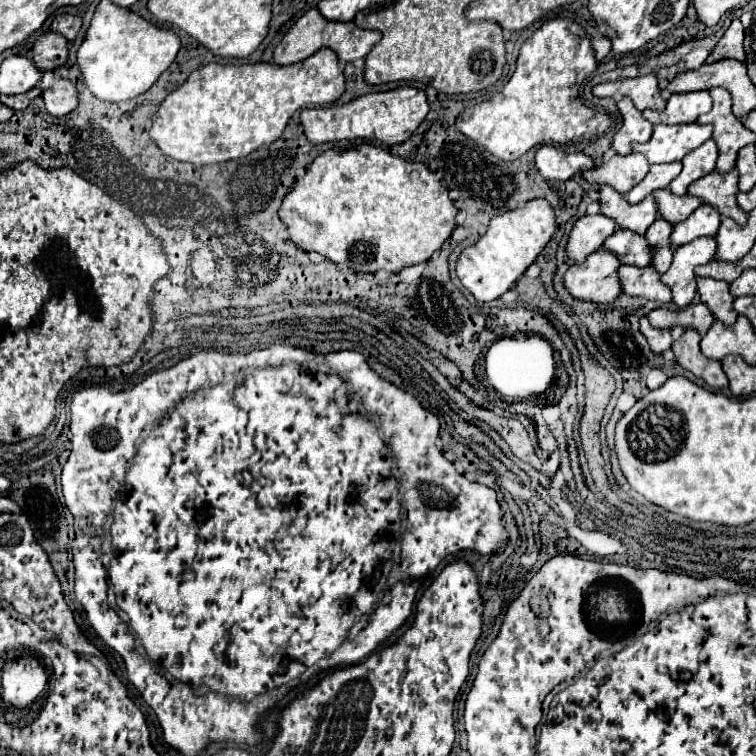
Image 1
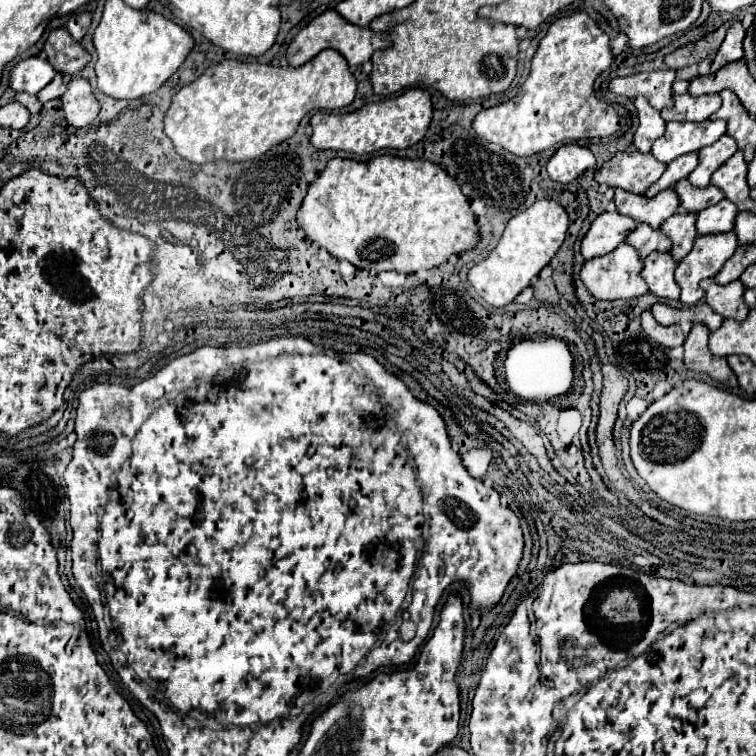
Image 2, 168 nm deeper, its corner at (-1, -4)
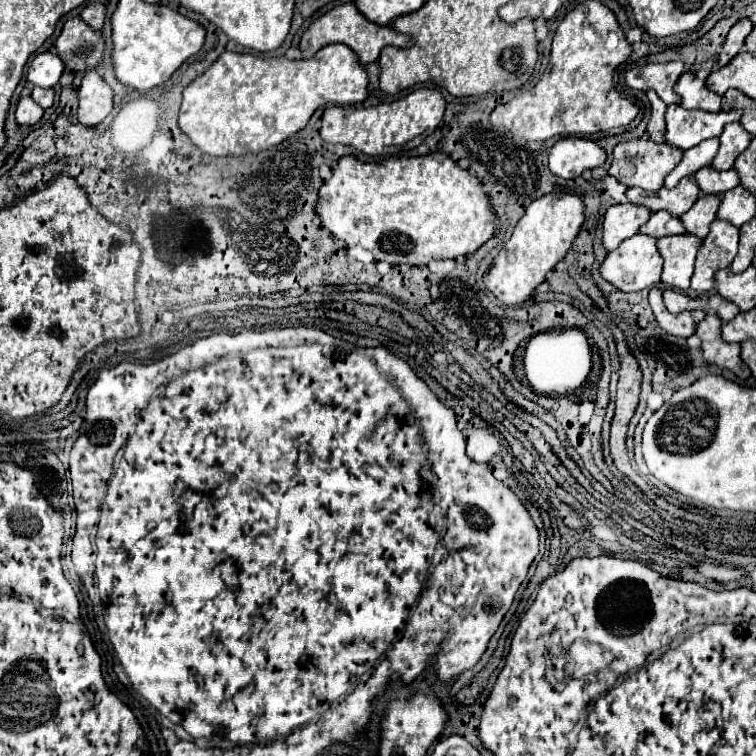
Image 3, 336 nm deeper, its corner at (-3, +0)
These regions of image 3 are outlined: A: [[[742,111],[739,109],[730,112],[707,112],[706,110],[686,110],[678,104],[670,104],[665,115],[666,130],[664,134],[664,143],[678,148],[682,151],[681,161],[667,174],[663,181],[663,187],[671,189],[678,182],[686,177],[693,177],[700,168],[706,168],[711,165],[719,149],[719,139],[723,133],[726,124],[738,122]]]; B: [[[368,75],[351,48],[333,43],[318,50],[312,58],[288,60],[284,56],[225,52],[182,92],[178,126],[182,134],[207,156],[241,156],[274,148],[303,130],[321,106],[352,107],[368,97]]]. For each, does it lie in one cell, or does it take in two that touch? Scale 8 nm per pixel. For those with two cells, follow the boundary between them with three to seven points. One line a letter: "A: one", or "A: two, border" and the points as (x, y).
A: two, border (717, 138), (710, 137), (704, 139), (696, 146), (682, 151)
B: one

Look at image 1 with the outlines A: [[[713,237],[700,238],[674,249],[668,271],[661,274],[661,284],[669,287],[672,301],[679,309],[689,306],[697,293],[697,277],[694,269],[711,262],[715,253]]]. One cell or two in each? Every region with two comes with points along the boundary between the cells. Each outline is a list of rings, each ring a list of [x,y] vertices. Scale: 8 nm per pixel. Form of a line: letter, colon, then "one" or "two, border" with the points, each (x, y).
A: one

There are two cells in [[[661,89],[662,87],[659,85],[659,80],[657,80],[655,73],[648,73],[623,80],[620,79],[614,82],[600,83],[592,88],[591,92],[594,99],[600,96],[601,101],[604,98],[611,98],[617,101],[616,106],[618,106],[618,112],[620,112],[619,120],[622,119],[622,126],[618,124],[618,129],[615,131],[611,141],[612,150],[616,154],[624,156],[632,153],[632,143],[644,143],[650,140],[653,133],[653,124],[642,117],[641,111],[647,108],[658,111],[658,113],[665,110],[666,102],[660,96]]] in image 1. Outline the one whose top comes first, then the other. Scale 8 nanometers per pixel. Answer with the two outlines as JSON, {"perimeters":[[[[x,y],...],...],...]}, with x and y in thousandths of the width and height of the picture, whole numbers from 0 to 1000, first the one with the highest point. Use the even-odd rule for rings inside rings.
{"perimeters":[[[[857,97],[839,103],[794,110],[787,112],[782,122],[786,131],[794,127],[795,134],[799,130],[820,134],[821,130],[831,128],[845,147],[858,143],[872,149],[881,142],[881,135],[873,127],[874,118],[866,97]]],[[[821,130],[815,138],[819,159],[823,157],[823,167],[817,164],[808,194],[817,205],[836,202],[836,189],[852,189],[860,185],[864,176],[864,164],[849,155],[848,147],[839,142],[837,135],[831,130]]]]}

